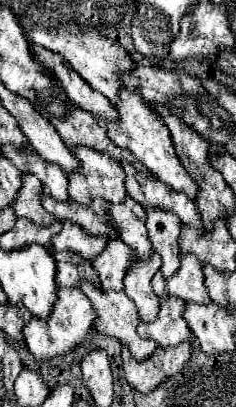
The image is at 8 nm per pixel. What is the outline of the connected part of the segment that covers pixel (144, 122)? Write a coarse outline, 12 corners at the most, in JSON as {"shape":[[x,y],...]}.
{"shape":[[121,90],[109,138],[163,184],[197,200],[169,128],[141,94]]}

